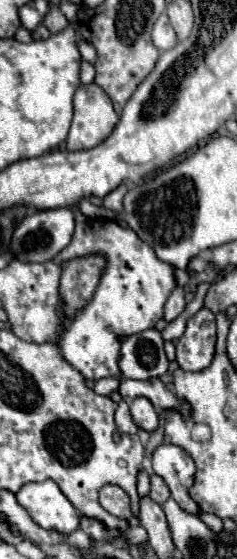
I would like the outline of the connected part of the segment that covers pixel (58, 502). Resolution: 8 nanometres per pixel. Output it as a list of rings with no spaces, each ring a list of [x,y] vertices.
[[[52,480],[24,484],[16,492],[16,500],[44,530],[68,534],[78,528],[80,512],[70,504],[70,500]]]

